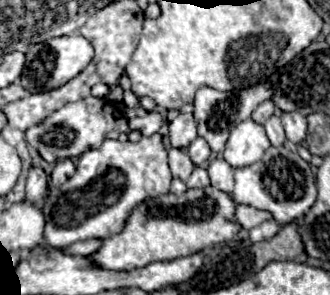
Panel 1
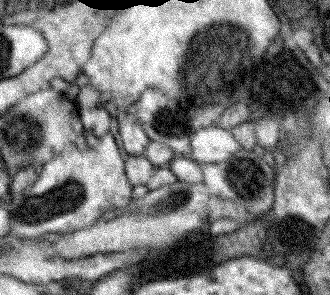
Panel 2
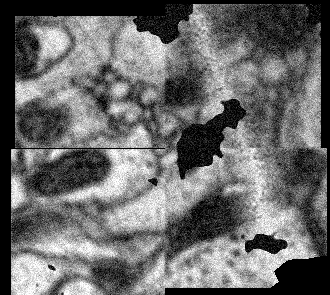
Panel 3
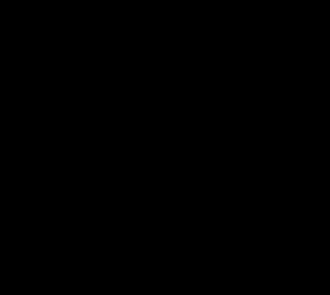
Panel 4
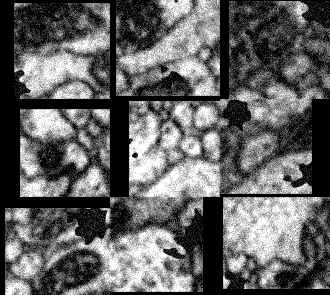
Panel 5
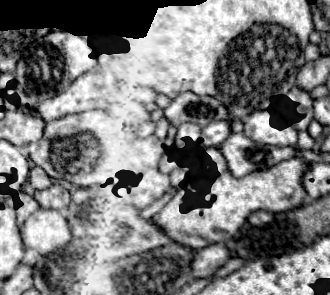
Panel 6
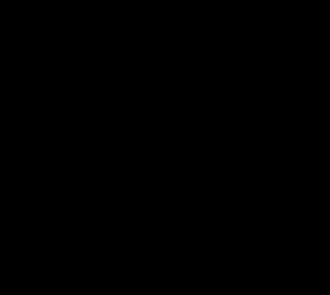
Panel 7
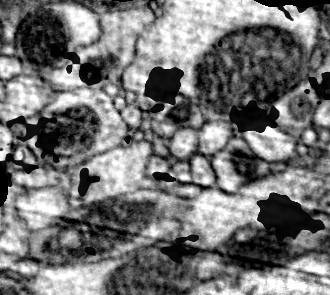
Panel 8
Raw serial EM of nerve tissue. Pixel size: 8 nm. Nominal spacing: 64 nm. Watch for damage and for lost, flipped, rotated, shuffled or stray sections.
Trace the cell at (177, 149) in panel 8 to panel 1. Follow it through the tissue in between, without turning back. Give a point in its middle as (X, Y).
(183, 129)

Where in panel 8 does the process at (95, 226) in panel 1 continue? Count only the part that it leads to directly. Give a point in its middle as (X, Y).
(113, 173)

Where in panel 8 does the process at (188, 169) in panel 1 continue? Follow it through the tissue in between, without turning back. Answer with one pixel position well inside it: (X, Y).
(156, 166)

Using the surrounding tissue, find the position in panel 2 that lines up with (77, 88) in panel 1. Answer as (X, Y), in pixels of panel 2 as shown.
(34, 80)

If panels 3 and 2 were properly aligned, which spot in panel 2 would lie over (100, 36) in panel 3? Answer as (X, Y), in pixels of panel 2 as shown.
(80, 40)

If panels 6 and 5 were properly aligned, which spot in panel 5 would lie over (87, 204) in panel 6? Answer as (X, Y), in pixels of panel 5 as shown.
(60, 267)

